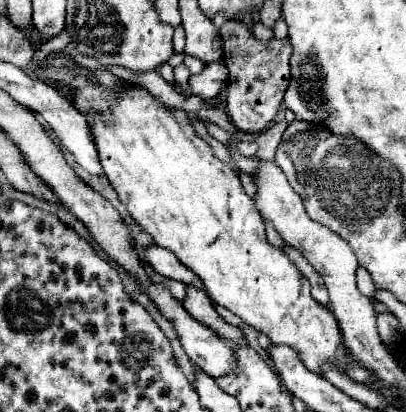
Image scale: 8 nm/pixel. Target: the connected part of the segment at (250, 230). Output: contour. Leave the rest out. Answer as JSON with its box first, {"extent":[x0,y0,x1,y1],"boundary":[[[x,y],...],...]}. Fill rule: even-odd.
{"extent":[39,64,349,374],"boundary":[[[43,64],[39,80],[51,88],[63,86],[71,90],[73,106],[89,122],[105,176],[119,194],[119,200],[127,206],[131,218],[149,232],[161,248],[173,252],[189,270],[203,278],[213,302],[225,306],[255,330],[265,332],[273,344],[287,344],[293,348],[311,372],[319,374],[319,366],[323,362],[333,362],[337,366],[347,362],[349,354],[343,346],[343,338],[339,336],[335,316],[325,306],[313,302],[307,278],[289,260],[289,256],[267,242],[263,218],[245,194],[237,170],[221,162],[213,154],[213,148],[195,134],[191,114],[159,102],[159,98],[141,86],[131,86],[121,94],[105,92],[105,88],[93,82],[91,76],[79,76],[65,68],[53,70]]]}

